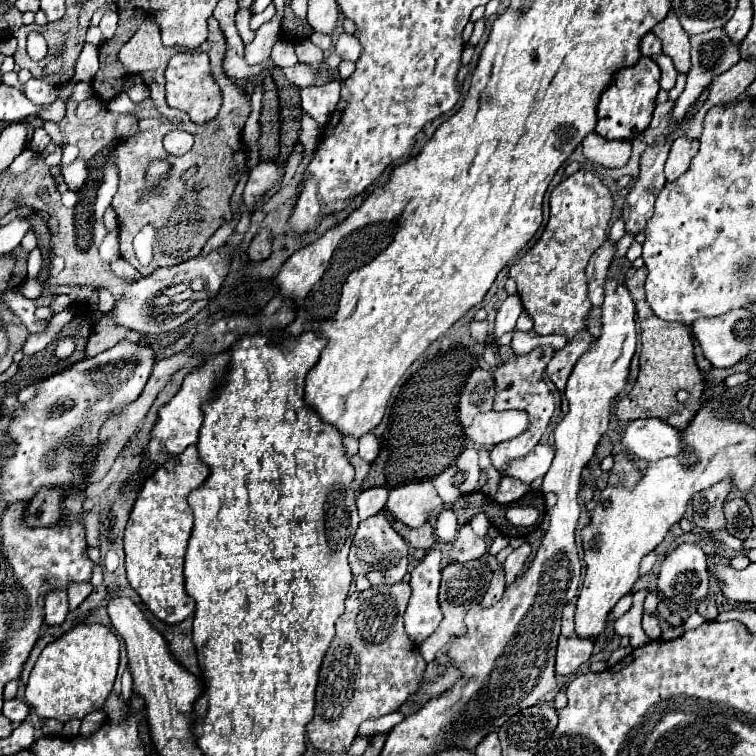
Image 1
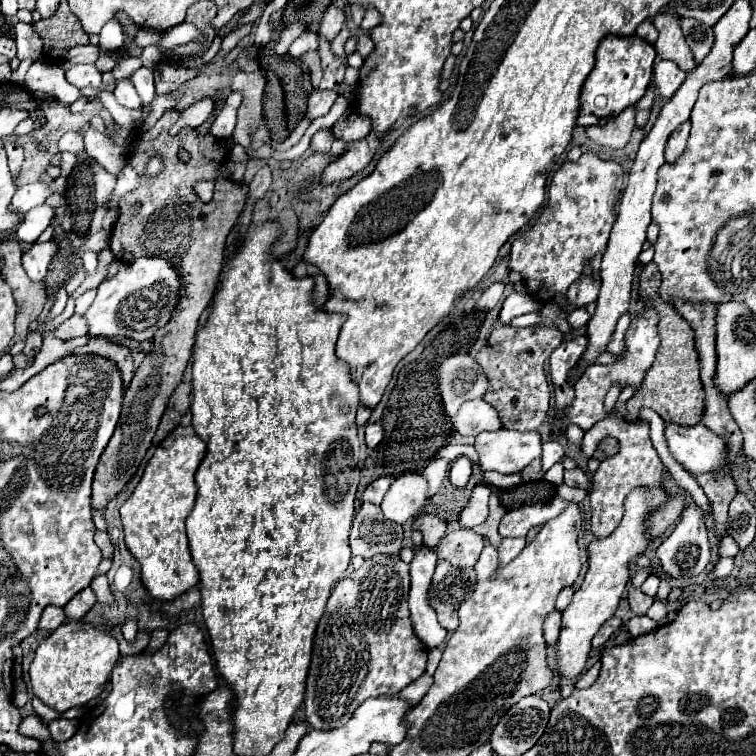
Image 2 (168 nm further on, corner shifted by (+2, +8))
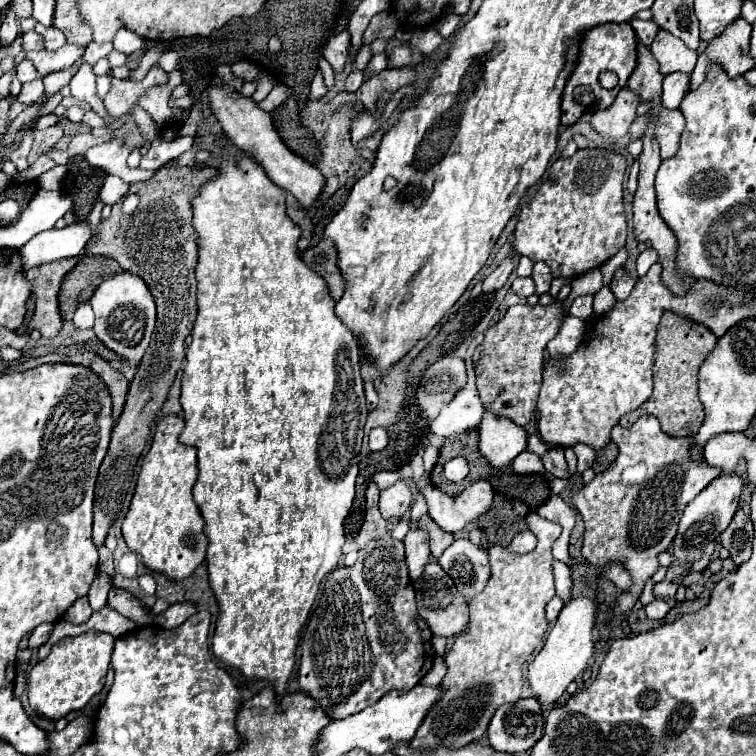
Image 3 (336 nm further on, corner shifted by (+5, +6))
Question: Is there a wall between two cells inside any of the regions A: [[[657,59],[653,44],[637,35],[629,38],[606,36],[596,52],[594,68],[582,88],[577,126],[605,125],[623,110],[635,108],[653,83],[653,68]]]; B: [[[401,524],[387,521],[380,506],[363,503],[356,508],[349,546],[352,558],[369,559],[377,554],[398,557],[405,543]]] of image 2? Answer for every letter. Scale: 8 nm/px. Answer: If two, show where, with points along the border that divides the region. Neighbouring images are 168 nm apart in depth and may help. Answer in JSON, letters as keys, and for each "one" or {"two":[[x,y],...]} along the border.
{"A":"one","B":"one"}

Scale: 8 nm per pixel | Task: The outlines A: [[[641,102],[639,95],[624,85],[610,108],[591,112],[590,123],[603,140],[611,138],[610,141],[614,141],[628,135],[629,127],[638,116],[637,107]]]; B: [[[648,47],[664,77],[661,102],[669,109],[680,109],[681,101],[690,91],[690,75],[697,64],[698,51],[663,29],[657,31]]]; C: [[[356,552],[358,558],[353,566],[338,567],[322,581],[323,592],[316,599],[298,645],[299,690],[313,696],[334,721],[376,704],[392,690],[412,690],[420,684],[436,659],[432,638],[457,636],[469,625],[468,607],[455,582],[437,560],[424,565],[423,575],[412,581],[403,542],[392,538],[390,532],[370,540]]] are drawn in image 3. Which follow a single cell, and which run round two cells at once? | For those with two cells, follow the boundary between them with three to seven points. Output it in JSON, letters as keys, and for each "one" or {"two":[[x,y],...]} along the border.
{"A":"one","B":{"two":[[690,74],[682,71],[673,71],[663,76]]},"C":{"two":[[412,581],[411,585],[418,615],[434,635]]}}

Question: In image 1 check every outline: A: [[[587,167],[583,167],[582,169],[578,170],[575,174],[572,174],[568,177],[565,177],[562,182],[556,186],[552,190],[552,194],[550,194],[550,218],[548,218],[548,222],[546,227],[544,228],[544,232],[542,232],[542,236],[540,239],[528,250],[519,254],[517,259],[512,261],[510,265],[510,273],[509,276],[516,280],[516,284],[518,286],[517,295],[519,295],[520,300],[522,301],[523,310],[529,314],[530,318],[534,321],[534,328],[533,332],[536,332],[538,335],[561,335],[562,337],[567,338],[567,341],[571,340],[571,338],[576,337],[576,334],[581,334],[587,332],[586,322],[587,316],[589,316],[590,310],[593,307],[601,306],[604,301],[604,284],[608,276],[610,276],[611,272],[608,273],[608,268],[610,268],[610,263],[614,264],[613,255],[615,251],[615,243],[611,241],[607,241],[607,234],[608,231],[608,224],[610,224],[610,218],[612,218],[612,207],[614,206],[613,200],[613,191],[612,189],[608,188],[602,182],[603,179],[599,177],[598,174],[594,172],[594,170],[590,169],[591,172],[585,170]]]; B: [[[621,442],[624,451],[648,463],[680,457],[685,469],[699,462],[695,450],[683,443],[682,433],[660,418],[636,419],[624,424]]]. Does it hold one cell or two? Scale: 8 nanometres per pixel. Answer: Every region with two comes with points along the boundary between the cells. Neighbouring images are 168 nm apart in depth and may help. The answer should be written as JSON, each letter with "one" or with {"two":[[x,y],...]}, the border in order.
{"A":{"two":[[606,240],[591,255],[584,269],[586,295],[588,301],[593,306]]},"B":"one"}

